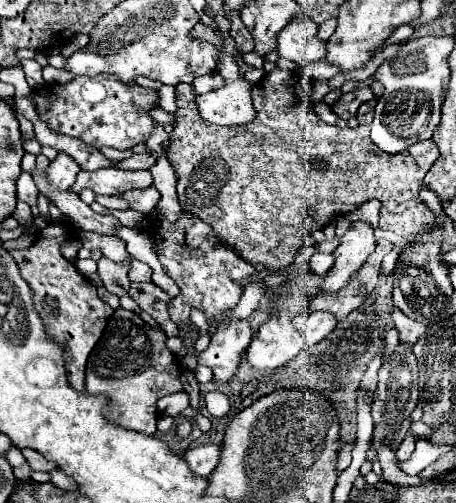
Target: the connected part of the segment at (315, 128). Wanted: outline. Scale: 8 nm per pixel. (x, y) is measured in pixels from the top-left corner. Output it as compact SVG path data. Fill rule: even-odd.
M275 68L265 74L263 84L251 88L253 108L257 110L255 120L241 126L217 126L201 118L197 108L197 92L193 84L175 86L177 102L177 122L171 132L171 146L165 150L169 164L177 176L177 194L181 208L199 216L203 222L211 224L215 234L223 238L231 248L239 252L245 262L261 262L269 270L281 270L291 264L293 254L303 244L303 238L313 230L323 230L331 220L357 210L371 198L381 202L378 227L393 230L403 238L413 238L425 230L435 218L433 212L419 200L417 192L423 176L437 160L439 150L433 140L423 140L413 144L409 150L399 154L387 154L379 150L369 138L369 126L359 124L357 128L339 128L325 124L315 114L315 104L311 100L313 82L291 70ZM305 160L327 162L327 168L315 170L305 166Z

